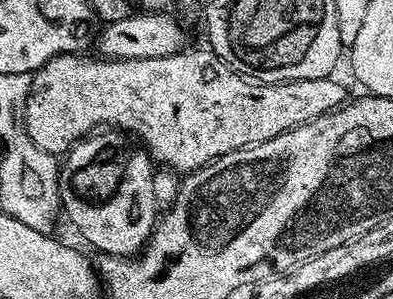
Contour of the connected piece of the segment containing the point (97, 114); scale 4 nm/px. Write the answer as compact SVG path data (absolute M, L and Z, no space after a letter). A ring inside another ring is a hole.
M205 48L183 51L176 55L168 55L164 59L116 59L115 61L103 59L101 56L86 57L90 55L79 55L78 53L63 53L60 57L52 58L47 65L42 65L33 74L34 82L30 88L30 94L26 100L26 120L24 128L27 135L40 147L40 151L48 151L55 155L65 155L69 153L70 148L81 141L91 131L101 130L103 127L109 127L114 131L121 131L131 138L137 139L144 146L147 153L159 166L173 169L182 175L189 175L195 169L203 169L212 161L218 158L235 153L241 149L247 149L260 143L268 143L268 139L276 139L276 135L287 133L290 129L300 127L317 117L323 117L324 114L330 113L333 109L339 108L347 100L348 94L340 82L334 81L333 76L312 79L311 81L283 81L281 85L264 85L255 83L248 77L237 73L231 65L225 65L213 51L207 51Z

